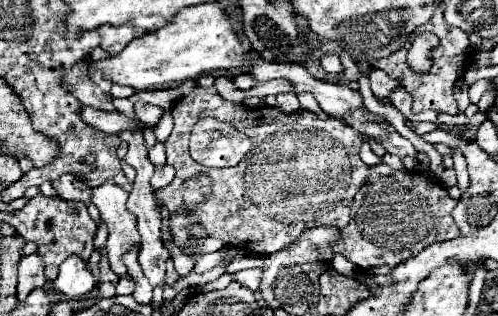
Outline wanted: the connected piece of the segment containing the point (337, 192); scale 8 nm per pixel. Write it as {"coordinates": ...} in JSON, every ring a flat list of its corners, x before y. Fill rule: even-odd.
{"coordinates":[[215,87,195,91,201,113,245,127,245,135,253,139,253,149,239,165,227,169,205,169,191,161,189,139,196,123,187,124,187,95,181,97,171,109,175,127,165,141,167,165,175,167,175,177,167,187,155,191,155,197,165,201,169,213,181,209,197,213,211,237,259,255,291,245,307,227,347,227,351,201,369,175,369,167,359,157,363,145,359,131,341,119,319,119,305,109,295,113,283,113,277,107,249,111,233,103,231,117,229,101,221,99]]}

